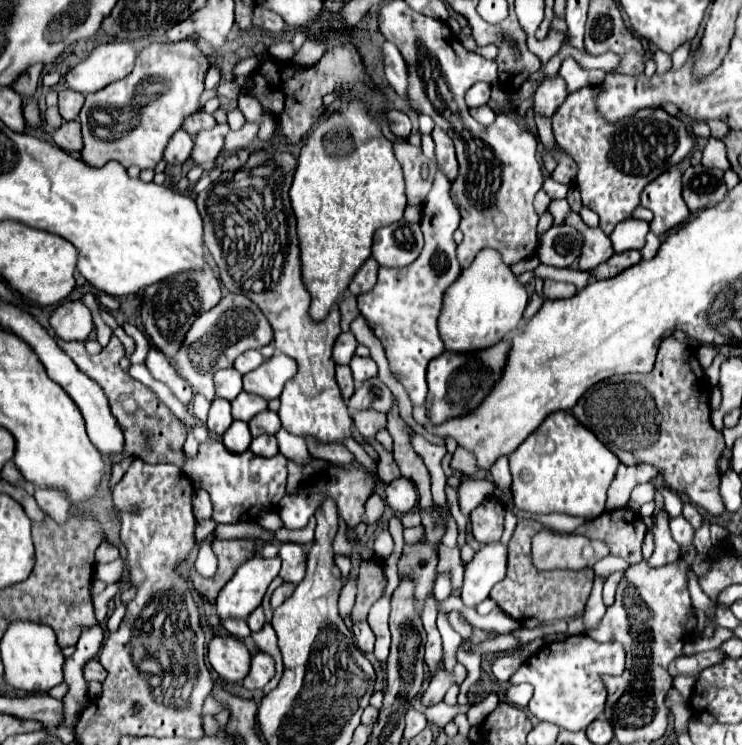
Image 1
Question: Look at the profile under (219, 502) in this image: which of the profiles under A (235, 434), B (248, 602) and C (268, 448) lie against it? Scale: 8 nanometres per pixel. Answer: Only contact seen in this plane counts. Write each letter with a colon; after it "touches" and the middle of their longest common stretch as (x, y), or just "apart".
A: touches (228, 449)
B: apart
C: touches (262, 455)

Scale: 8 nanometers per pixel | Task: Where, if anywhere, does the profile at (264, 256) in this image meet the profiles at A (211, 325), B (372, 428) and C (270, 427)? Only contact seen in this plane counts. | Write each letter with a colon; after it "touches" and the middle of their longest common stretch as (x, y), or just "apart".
A: touches (259, 308)
B: touches (352, 420)
C: touches (279, 418)

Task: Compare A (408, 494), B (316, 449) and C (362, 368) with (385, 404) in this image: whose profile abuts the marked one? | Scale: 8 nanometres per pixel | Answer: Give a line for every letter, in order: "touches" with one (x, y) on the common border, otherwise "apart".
A: apart
B: apart
C: touches (367, 379)

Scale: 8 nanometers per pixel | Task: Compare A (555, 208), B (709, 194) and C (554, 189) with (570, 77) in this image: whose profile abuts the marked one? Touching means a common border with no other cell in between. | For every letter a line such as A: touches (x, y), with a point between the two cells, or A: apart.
A: apart
B: apart
C: apart

